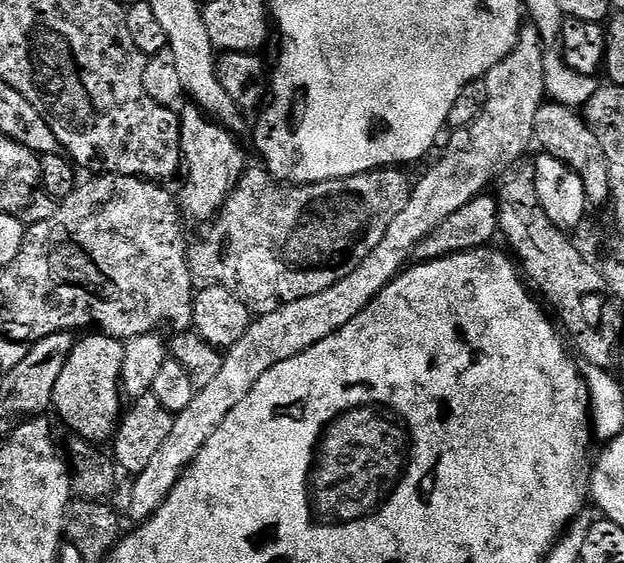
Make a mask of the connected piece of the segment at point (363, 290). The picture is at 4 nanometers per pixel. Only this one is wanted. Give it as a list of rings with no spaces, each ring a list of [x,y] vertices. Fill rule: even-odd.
[[[530,27],[523,28],[508,56],[500,59],[486,73],[484,100],[476,119],[472,119],[468,127],[455,129],[449,134],[450,142],[447,143],[442,158],[419,181],[417,178],[413,182],[408,203],[404,203],[404,211],[400,211],[400,215],[396,215],[396,219],[388,223],[388,231],[384,231],[384,239],[380,239],[372,255],[368,255],[368,259],[364,259],[364,263],[360,263],[360,267],[356,267],[352,275],[328,287],[328,291],[320,291],[320,295],[308,295],[308,299],[296,299],[296,303],[288,303],[276,311],[263,313],[257,319],[251,320],[248,331],[244,331],[240,343],[225,350],[219,374],[212,379],[212,383],[208,383],[208,387],[197,390],[188,407],[176,414],[168,439],[164,439],[162,446],[156,450],[156,455],[149,461],[148,467],[144,467],[144,471],[140,471],[133,478],[134,486],[130,489],[130,517],[134,523],[149,521],[150,516],[166,502],[172,487],[176,487],[176,483],[184,475],[186,468],[196,459],[196,455],[200,455],[204,443],[208,443],[208,439],[216,435],[220,423],[224,423],[224,419],[228,419],[228,415],[236,408],[236,403],[242,402],[248,395],[248,391],[256,387],[264,371],[272,371],[276,363],[284,363],[284,359],[292,359],[292,355],[300,355],[308,351],[308,347],[328,339],[328,335],[332,335],[338,329],[343,329],[352,319],[356,319],[360,311],[370,306],[370,302],[378,296],[378,292],[407,268],[408,262],[415,256],[418,244],[429,233],[436,231],[436,227],[440,227],[440,223],[444,223],[448,215],[456,215],[456,211],[460,211],[464,203],[468,203],[473,197],[485,194],[489,190],[486,188],[489,187],[490,180],[501,171],[502,164],[505,161],[516,160],[525,151],[526,141],[528,145],[531,140],[530,127],[536,111],[547,100],[542,66],[543,52],[537,32]]]

